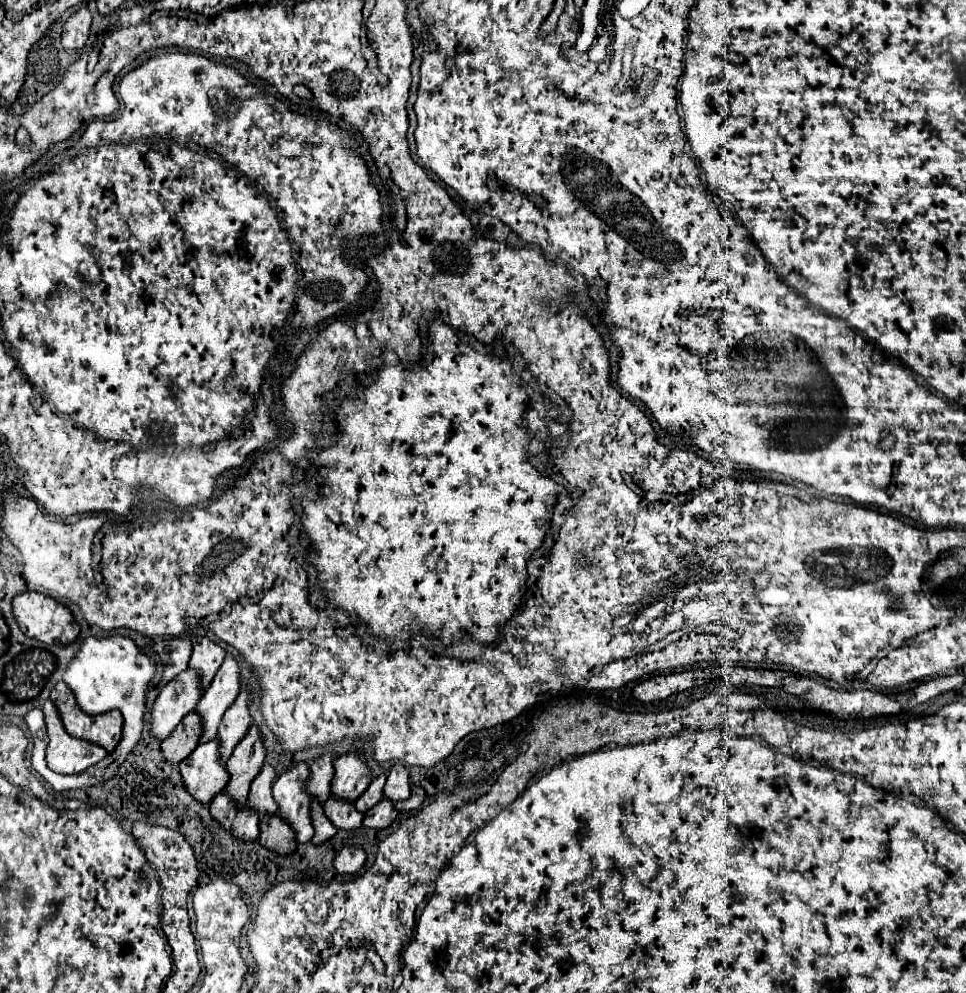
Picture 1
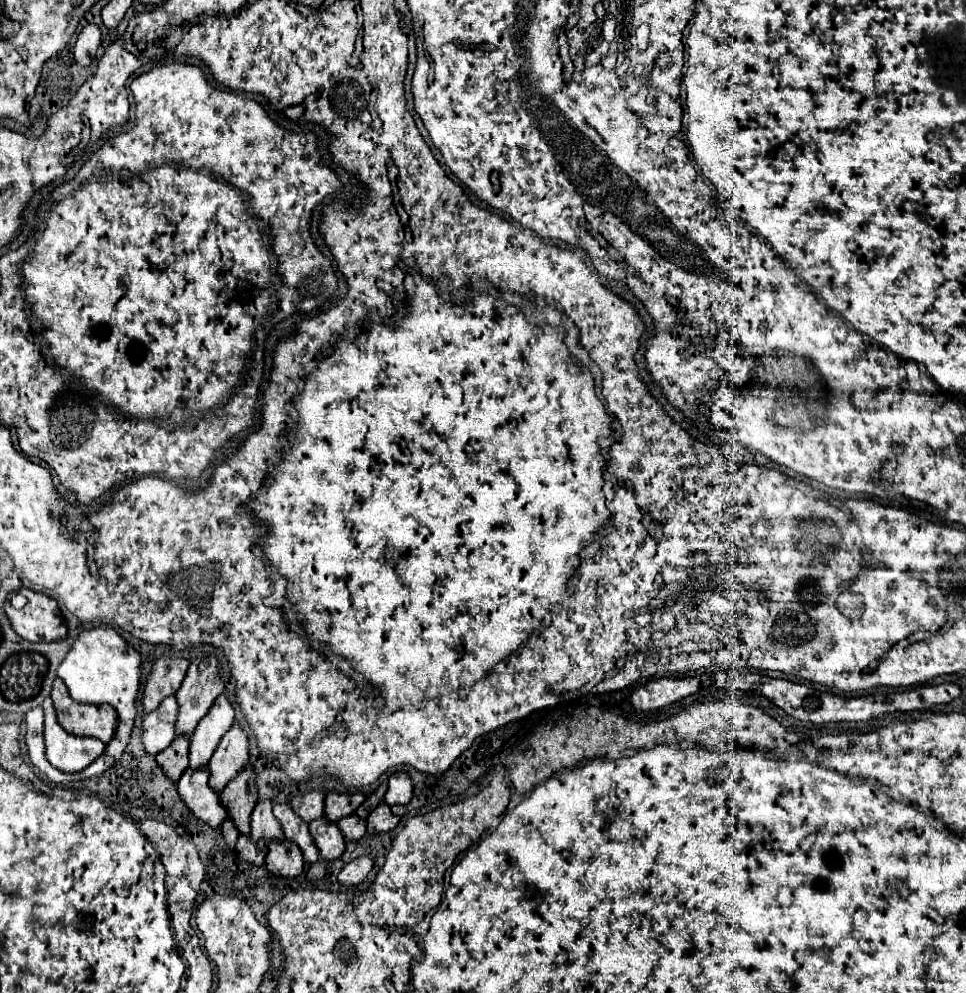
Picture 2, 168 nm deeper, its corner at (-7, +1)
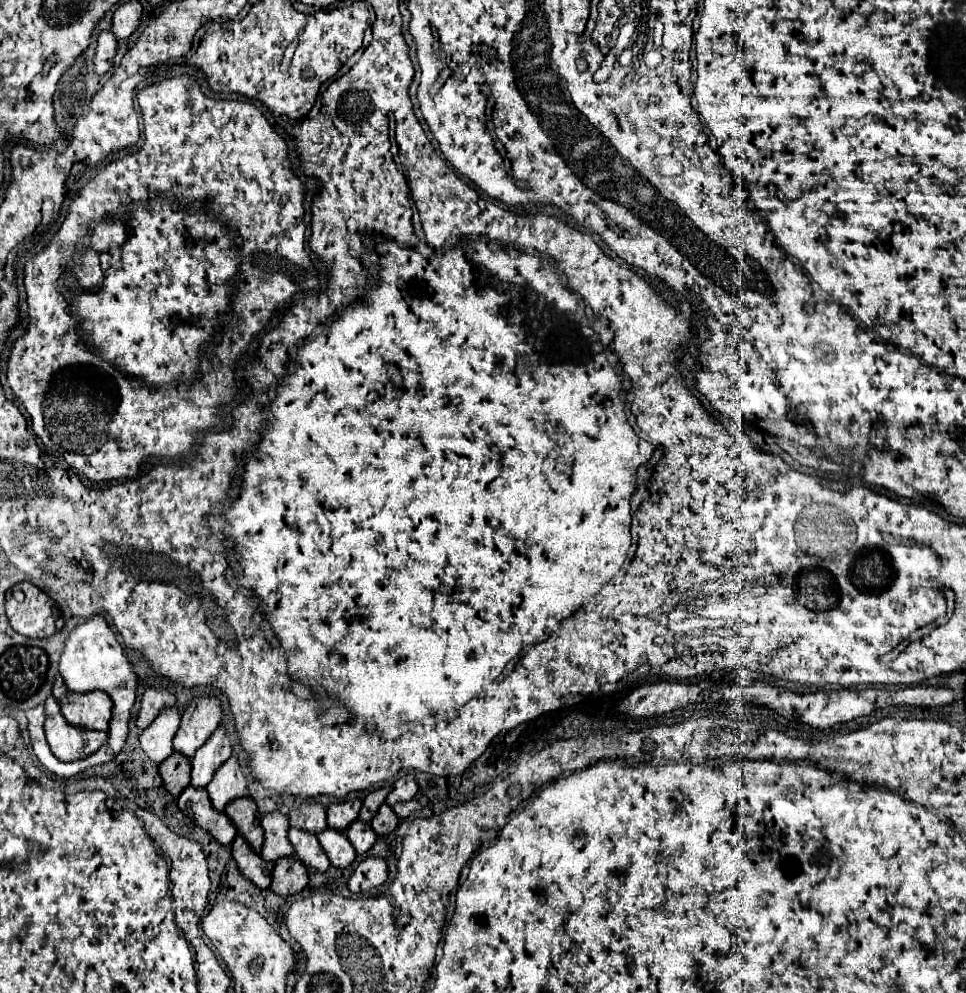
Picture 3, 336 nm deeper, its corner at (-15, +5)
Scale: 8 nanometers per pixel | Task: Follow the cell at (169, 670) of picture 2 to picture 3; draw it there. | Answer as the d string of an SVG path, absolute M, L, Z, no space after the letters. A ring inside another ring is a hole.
M148 688L142 696L142 706L138 710L138 718L136 718L136 726L138 730L146 730L154 718L164 710L164 708L170 708L174 706L176 698L174 694L166 692L166 690L160 690L160 688Z

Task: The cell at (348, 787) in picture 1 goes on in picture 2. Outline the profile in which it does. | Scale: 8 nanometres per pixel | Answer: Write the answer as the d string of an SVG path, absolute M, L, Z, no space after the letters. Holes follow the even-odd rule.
M328 792L324 814L328 820L338 822L340 818L354 814L364 800L366 800L364 792Z

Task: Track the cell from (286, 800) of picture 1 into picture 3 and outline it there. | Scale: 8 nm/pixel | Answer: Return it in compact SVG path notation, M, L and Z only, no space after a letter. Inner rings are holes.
M290 828L288 832L288 838L294 846L294 854L300 858L300 862L308 868L314 868L318 872L326 872L330 868L330 860L328 856L324 854L322 846L318 844L318 838L304 832L304 830L296 830L296 828Z

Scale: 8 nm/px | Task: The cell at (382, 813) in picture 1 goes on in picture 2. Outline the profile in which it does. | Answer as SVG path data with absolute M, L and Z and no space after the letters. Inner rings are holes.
M382 802L366 818L366 824L368 824L368 834L390 832L390 830L394 830L398 826L398 816L392 814L392 810L390 810L390 806L386 802Z

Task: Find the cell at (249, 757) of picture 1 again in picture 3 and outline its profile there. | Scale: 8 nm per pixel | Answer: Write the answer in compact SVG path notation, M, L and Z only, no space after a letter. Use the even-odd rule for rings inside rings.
M250 796L238 798L226 806L224 814L230 818L230 822L234 824L238 834L244 840L248 840L252 850L260 852L260 848L264 844L264 830L260 826L260 814L258 814L256 802Z

